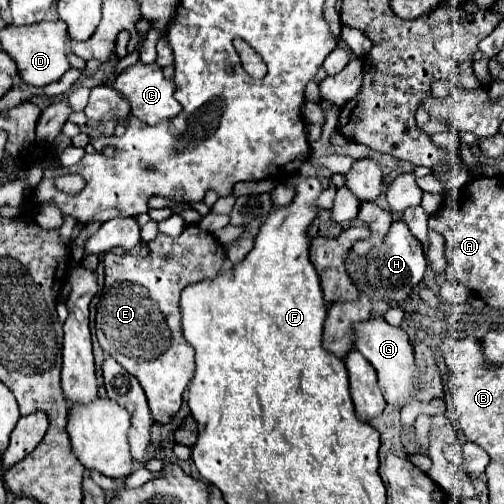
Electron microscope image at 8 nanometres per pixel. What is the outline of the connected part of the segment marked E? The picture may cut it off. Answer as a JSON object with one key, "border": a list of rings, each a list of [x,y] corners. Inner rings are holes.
{"border":[[[199,225],[185,227],[179,237],[159,233],[149,245],[151,253],[145,259],[131,253],[103,255],[105,287],[97,305],[95,329],[103,351],[141,383],[153,421],[169,423],[183,403],[183,391],[195,369],[195,351],[185,341],[181,329],[179,297],[187,285],[219,273],[225,247],[209,231],[199,229]]]}

